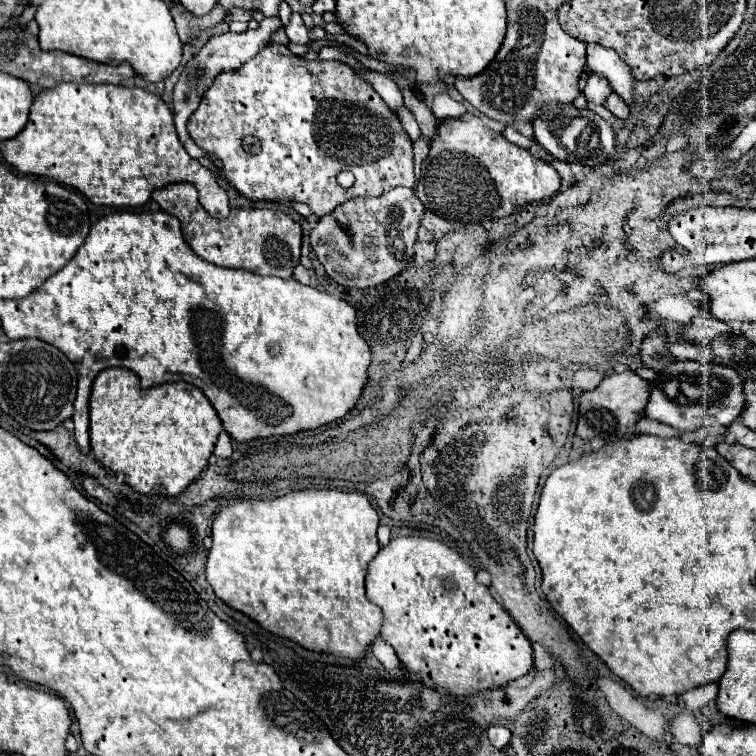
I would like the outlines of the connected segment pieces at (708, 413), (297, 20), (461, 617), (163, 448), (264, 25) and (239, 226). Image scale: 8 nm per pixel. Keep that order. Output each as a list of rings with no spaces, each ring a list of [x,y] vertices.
[[[686,360],[686,362],[674,362],[666,368],[666,372],[660,372],[656,382],[652,382],[652,390],[650,390],[650,402],[644,410],[644,416],[660,420],[676,430],[698,430],[698,428],[710,428],[716,422],[720,426],[730,426],[744,408],[746,400],[742,396],[742,376],[738,376],[738,372],[734,372],[734,368],[722,368],[720,364],[702,364],[702,362],[694,362],[694,360]]]
[[[292,14],[290,24],[284,26],[284,28],[286,28],[286,34],[288,34],[290,42],[294,42],[294,44],[308,44],[308,42],[312,42],[312,34],[304,26],[300,14]]]
[[[410,536],[410,538],[392,538],[388,546],[382,546],[380,552],[376,554],[374,562],[370,564],[370,570],[368,570],[368,576],[366,576],[366,596],[372,604],[380,606],[382,614],[384,614],[384,624],[382,624],[382,638],[386,644],[390,644],[396,652],[396,656],[400,658],[402,666],[412,672],[412,674],[418,674],[418,682],[426,684],[428,688],[434,688],[434,690],[446,690],[450,696],[458,698],[458,696],[476,696],[480,692],[486,692],[486,690],[492,690],[492,688],[498,688],[498,686],[506,686],[508,682],[528,674],[528,670],[532,668],[532,644],[530,640],[522,634],[520,626],[514,622],[514,618],[506,612],[506,608],[502,604],[498,604],[494,600],[494,596],[490,594],[490,590],[482,584],[476,582],[476,572],[474,568],[462,560],[462,556],[458,552],[454,552],[452,548],[448,548],[446,544],[438,542],[438,540],[432,540],[432,538],[416,538],[416,536]]]
[[[106,368],[94,380],[90,394],[92,454],[112,472],[124,474],[126,482],[136,492],[160,496],[178,496],[184,492],[186,486],[208,466],[208,458],[212,456],[222,430],[222,422],[208,398],[188,382],[168,382],[142,390],[138,376],[126,368]]]
[[[274,16],[274,18],[264,18],[264,20],[260,22],[260,28],[258,28],[258,30],[248,30],[248,32],[244,32],[244,34],[226,32],[226,34],[222,34],[222,36],[210,38],[210,40],[202,46],[202,50],[200,50],[196,56],[192,56],[192,60],[186,62],[186,66],[184,66],[184,70],[182,70],[182,76],[180,76],[180,80],[176,82],[176,86],[174,86],[174,102],[172,102],[172,104],[174,104],[174,122],[176,122],[176,130],[178,130],[180,142],[182,142],[184,148],[190,152],[192,158],[200,159],[201,157],[207,157],[212,160],[220,175],[223,175],[221,161],[204,152],[192,142],[192,138],[190,138],[190,134],[188,134],[188,130],[186,130],[186,122],[188,122],[190,114],[198,108],[200,98],[202,98],[204,92],[210,88],[210,84],[214,82],[214,78],[216,78],[220,72],[240,68],[246,60],[250,60],[252,56],[256,56],[266,44],[270,44],[270,34],[272,34],[274,30],[278,30],[280,26],[282,26],[280,18]]]
[[[180,182],[160,188],[152,194],[152,198],[160,204],[160,208],[172,216],[176,216],[182,224],[182,234],[192,250],[216,264],[226,268],[244,268],[262,276],[278,276],[292,278],[294,266],[300,262],[300,244],[302,230],[300,226],[278,210],[242,210],[232,208],[230,216],[224,220],[214,220],[206,214],[206,210],[198,202],[198,192],[192,184]]]

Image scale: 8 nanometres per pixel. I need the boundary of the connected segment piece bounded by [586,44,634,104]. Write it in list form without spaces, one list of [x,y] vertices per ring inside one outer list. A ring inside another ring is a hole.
[[[586,44],[586,64],[592,68],[592,72],[608,78],[612,90],[620,94],[626,104],[634,100],[632,72],[614,50],[604,48],[602,44]]]

